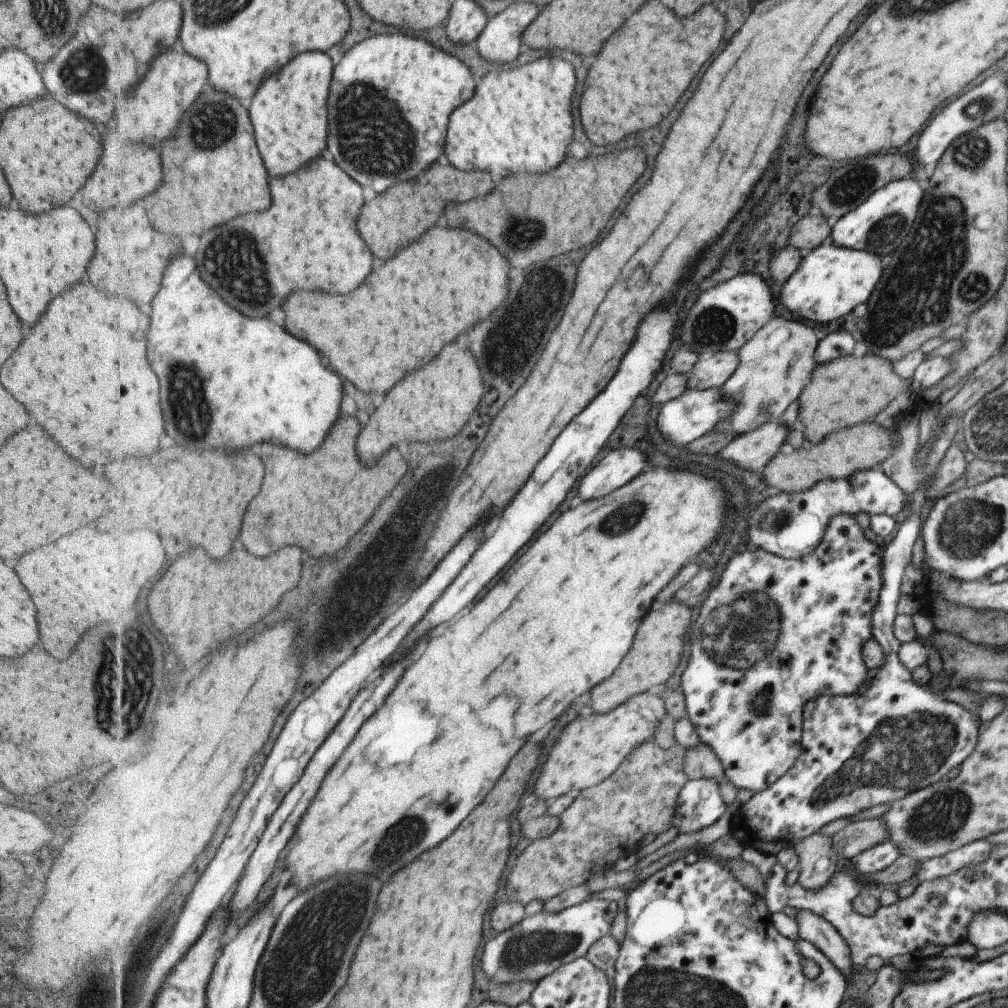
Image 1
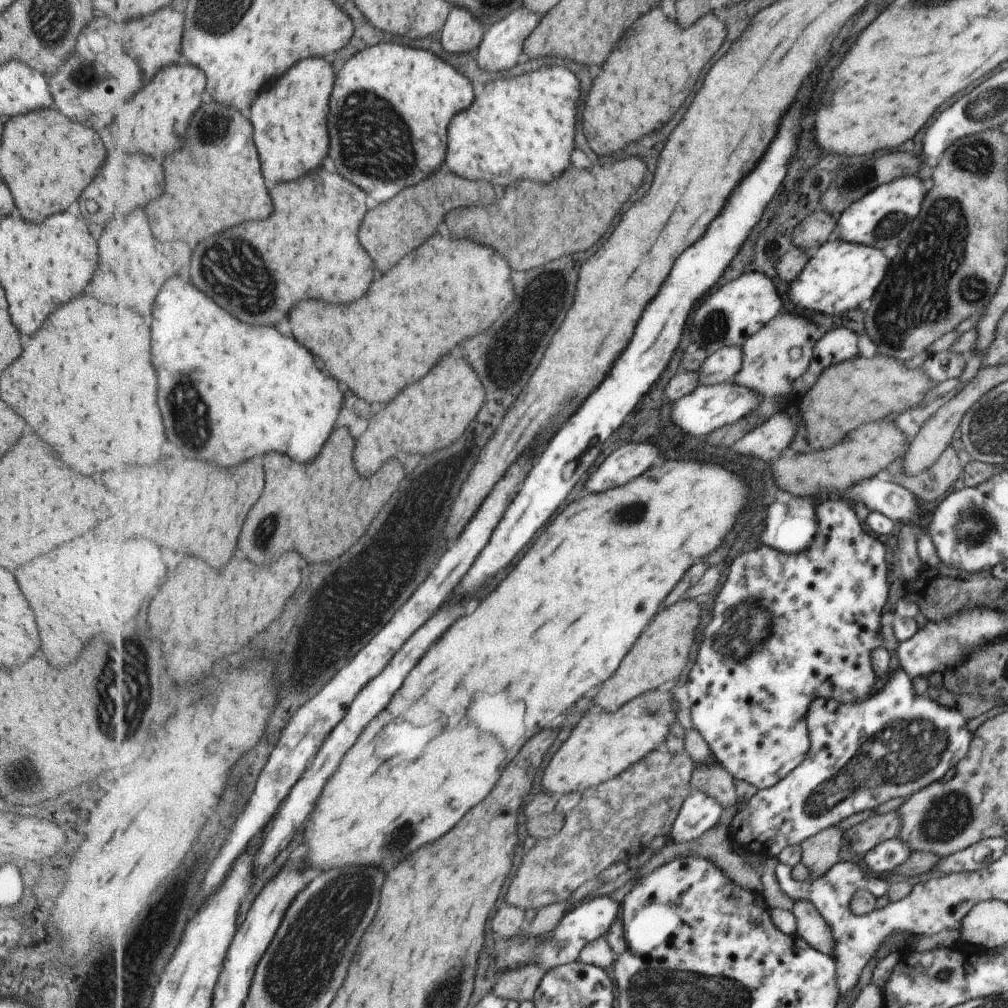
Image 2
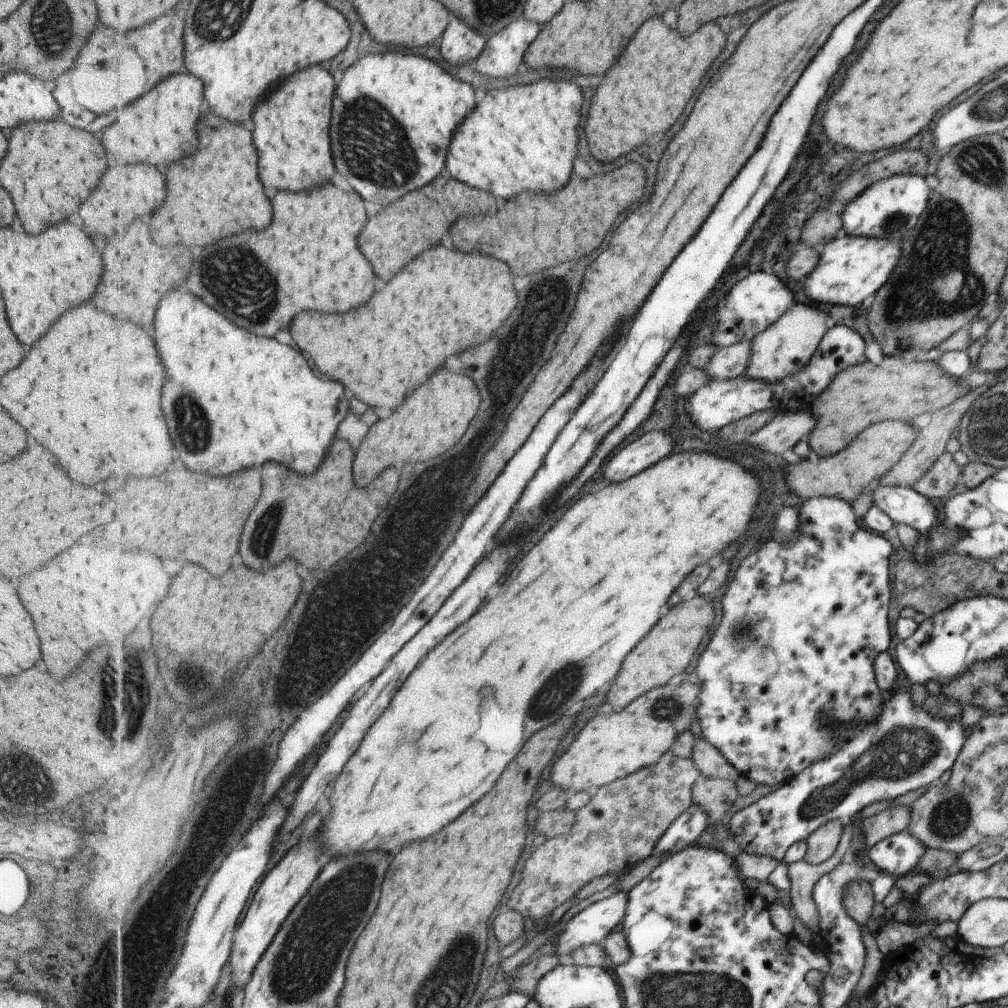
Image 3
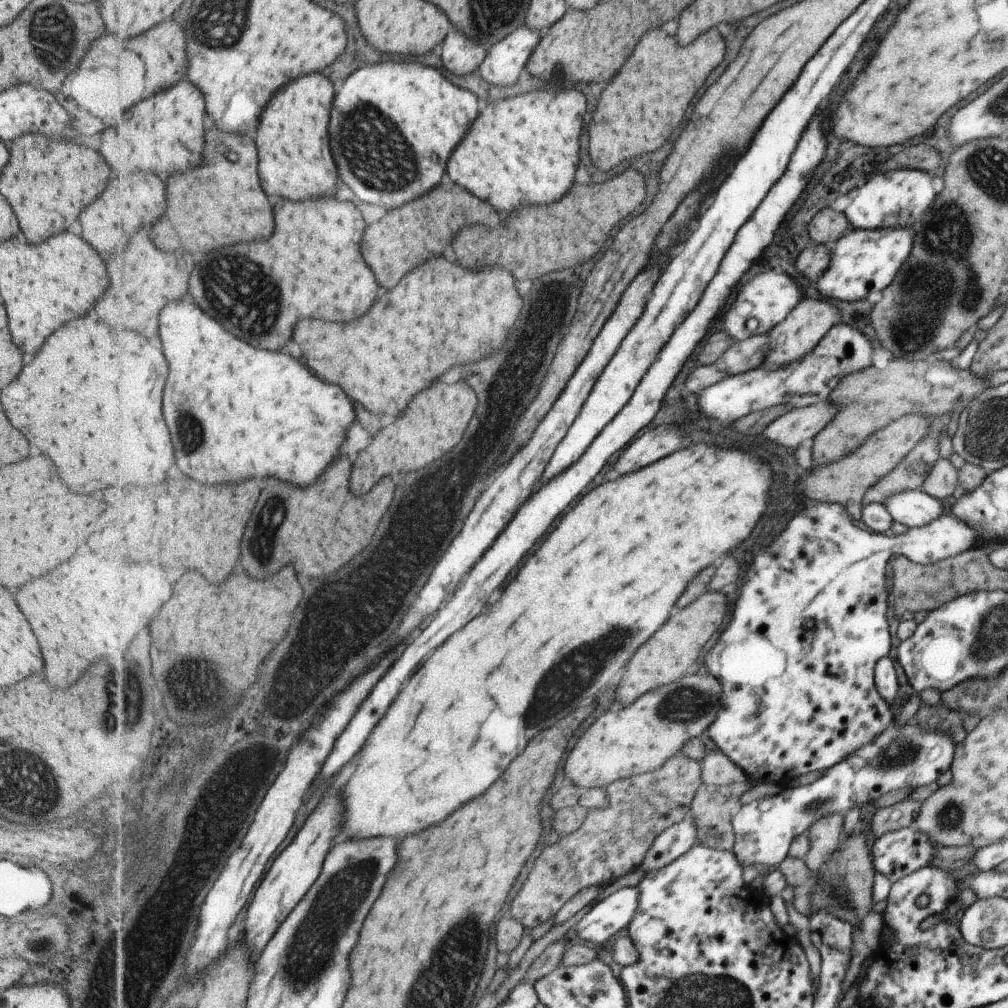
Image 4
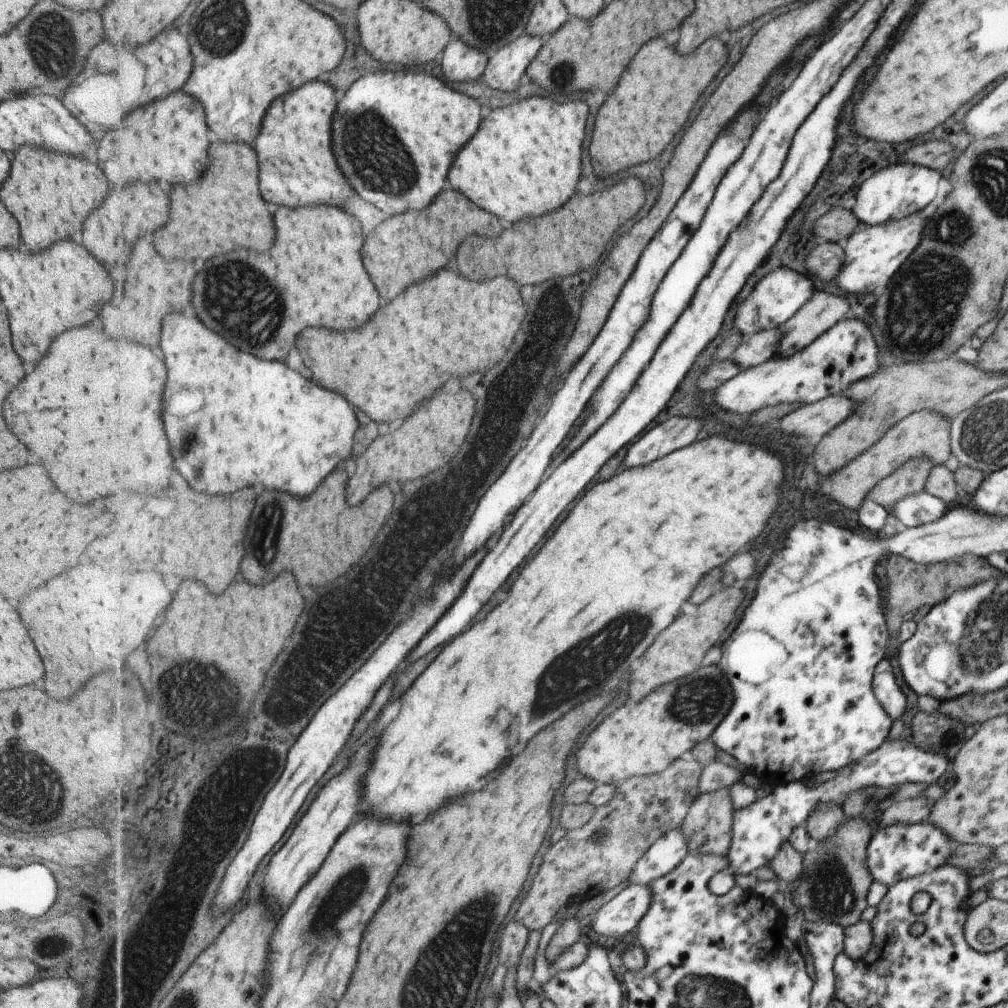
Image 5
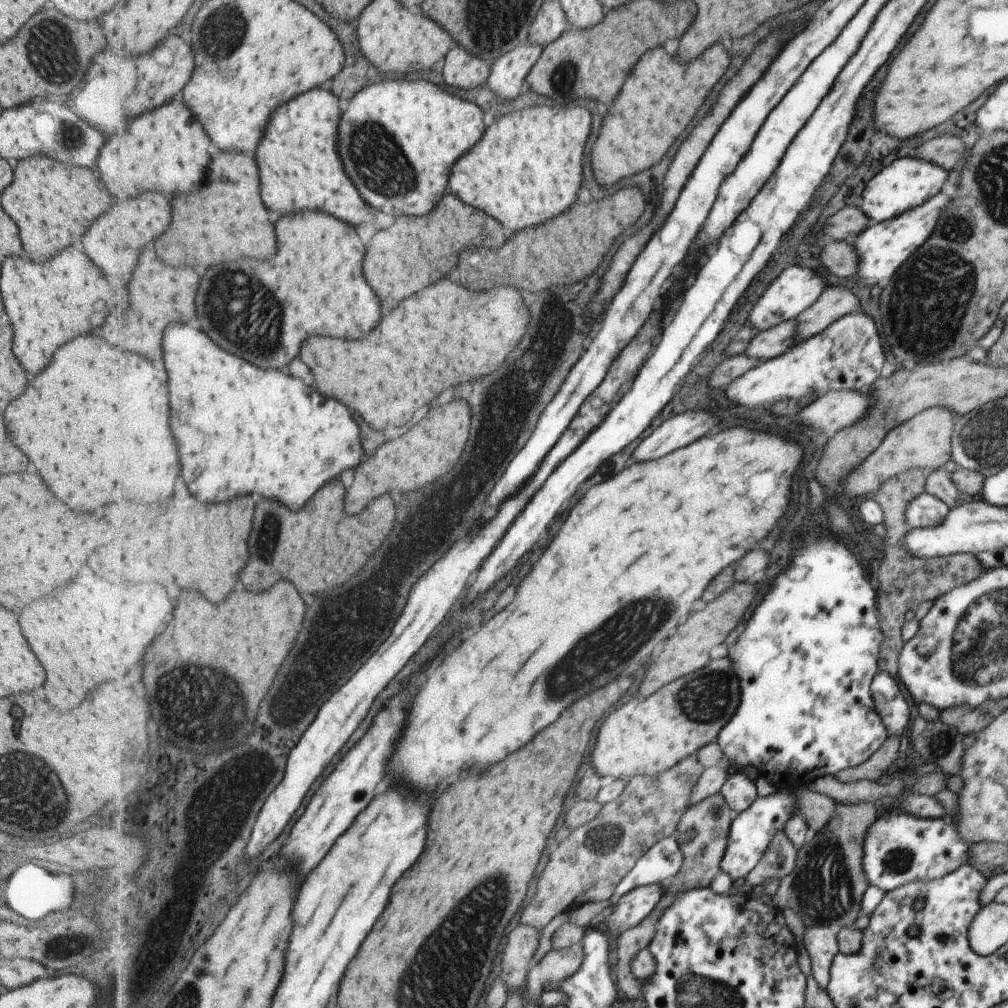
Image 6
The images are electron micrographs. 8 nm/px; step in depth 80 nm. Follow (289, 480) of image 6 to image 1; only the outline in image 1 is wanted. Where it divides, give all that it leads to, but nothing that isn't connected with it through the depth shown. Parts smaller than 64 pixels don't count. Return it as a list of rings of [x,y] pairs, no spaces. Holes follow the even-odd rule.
[[[187,256],[179,258],[167,270],[167,280],[163,280],[163,292],[159,292],[159,296],[155,298],[155,304],[153,304],[151,364],[155,364],[155,372],[159,372],[159,380],[163,384],[161,396],[163,396],[163,410],[165,410],[165,416],[167,416],[167,432],[177,444],[189,446],[191,450],[219,450],[219,448],[243,450],[243,448],[251,448],[251,446],[261,444],[261,442],[273,442],[275,440],[273,444],[299,450],[301,454],[311,454],[325,442],[329,430],[333,428],[333,424],[339,420],[339,414],[341,414],[343,380],[335,372],[331,372],[329,368],[323,366],[319,352],[311,344],[307,344],[305,340],[299,340],[293,334],[289,334],[287,330],[279,328],[269,318],[261,318],[261,320],[245,318],[239,310],[229,306],[213,288],[209,288],[207,282],[203,282],[203,278],[197,272],[195,260],[187,258]]]

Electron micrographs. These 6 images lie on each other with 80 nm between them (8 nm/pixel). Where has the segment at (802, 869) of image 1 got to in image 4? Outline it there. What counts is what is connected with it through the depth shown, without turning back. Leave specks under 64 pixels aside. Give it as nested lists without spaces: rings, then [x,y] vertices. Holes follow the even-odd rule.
[[[835,812],[815,819],[815,822],[805,832],[808,836],[809,850],[802,858],[805,867],[811,874],[832,855],[842,837],[843,816]]]

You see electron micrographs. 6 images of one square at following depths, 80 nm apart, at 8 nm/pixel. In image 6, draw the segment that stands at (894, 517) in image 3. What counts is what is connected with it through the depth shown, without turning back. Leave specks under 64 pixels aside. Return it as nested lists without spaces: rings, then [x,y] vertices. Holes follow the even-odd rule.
[[[923,492],[907,504],[906,524],[911,529],[933,528],[942,523],[949,510],[939,498]]]

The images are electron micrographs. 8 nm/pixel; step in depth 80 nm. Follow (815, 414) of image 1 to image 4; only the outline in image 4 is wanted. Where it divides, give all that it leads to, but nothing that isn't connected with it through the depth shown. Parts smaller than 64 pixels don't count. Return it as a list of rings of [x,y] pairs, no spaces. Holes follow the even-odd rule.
[[[893,358],[883,370],[867,367],[862,371],[844,376],[838,386],[830,392],[825,401],[836,404],[838,411],[834,419],[825,428],[822,428],[812,438],[812,462],[814,466],[828,465],[837,462],[856,448],[869,436],[873,436],[880,428],[887,426],[891,421],[905,415],[919,413],[920,415],[941,416],[953,410],[953,420],[957,414],[973,402],[975,396],[987,390],[987,381],[970,370],[954,367],[949,361],[935,359],[933,362],[909,361],[908,359]]]

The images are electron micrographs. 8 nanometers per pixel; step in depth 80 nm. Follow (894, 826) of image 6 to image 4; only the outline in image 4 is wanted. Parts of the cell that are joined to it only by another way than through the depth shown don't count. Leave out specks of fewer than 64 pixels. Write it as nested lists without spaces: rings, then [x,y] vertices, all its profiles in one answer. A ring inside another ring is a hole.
[[[909,826],[875,838],[869,854],[874,872],[892,883],[929,866],[939,848],[924,832]]]

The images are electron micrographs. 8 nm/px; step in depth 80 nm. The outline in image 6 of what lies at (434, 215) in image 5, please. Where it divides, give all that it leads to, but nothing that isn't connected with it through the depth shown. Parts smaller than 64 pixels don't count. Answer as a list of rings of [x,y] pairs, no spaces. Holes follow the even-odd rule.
[[[449,192],[428,215],[401,217],[401,220],[397,220],[397,224],[373,236],[373,244],[367,250],[367,260],[365,260],[367,280],[375,284],[375,292],[379,292],[383,308],[393,310],[399,306],[397,302],[409,298],[411,294],[417,294],[419,290],[447,276],[457,264],[437,264],[437,262],[449,262],[451,258],[461,256],[461,252],[478,242],[479,236],[489,249],[501,248],[508,239],[503,225],[496,218],[481,209],[476,209],[473,205],[468,205],[457,195]]]

